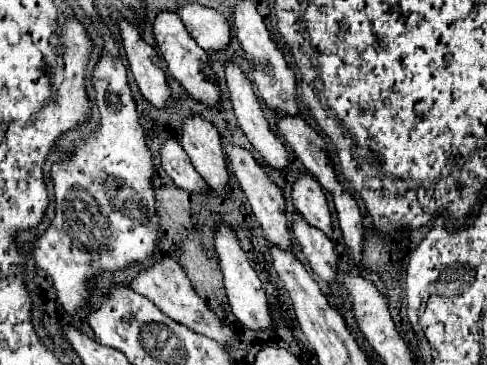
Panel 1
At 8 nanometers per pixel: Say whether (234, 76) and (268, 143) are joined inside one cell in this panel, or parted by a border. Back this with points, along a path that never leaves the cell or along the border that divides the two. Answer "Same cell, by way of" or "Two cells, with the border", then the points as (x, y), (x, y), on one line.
Same cell, by way of (261, 132)

